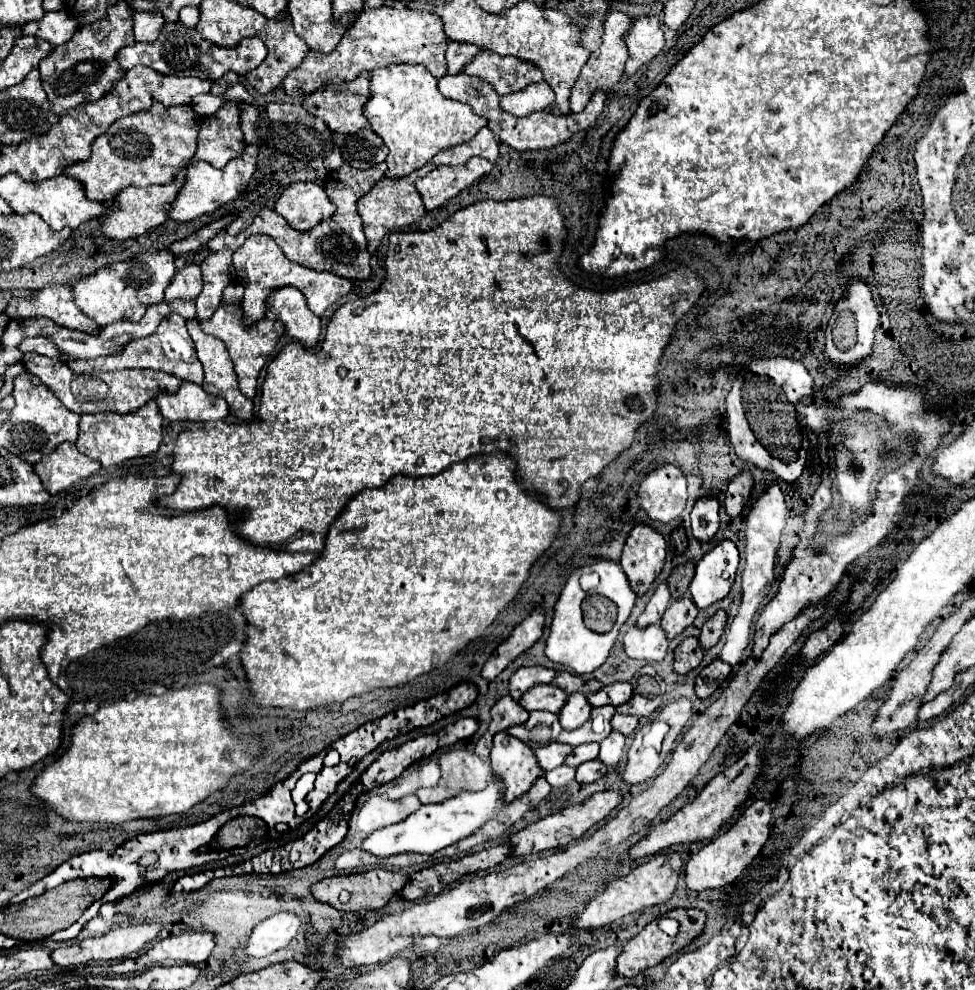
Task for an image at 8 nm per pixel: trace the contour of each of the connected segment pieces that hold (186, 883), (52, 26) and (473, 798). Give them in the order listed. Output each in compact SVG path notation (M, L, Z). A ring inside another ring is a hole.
M207 870L207 872L199 872L199 874L187 874L187 876L181 876L171 892L173 894L179 894L179 892L193 892L193 890L199 890L203 888L207 882L211 882L215 878L215 872L213 870Z
M45 12L45 18L23 26L25 36L43 38L51 46L61 46L69 42L75 30L77 30L77 20L73 20L67 12Z
M493 778L485 790L461 792L441 804L423 804L417 812L407 816L403 822L397 822L397 824L371 832L365 838L361 848L373 856L395 856L395 854L403 854L403 852L435 854L437 850L477 832L487 820L491 820L495 816L495 812L503 804L505 804L503 784L497 778Z

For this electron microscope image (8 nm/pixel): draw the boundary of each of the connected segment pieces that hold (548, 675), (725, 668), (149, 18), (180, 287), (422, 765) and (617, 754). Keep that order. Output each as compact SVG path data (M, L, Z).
M523 666L519 668L511 680L509 680L509 694L513 700L521 700L521 696L537 686L537 684L551 684L555 680L557 672L551 670L551 668L545 668L545 666Z
M721 658L713 660L709 666L705 666L695 682L695 692L699 698L709 698L731 674L731 666L723 662Z
M133 12L135 40L137 40L137 42L151 42L151 40L157 40L163 22L165 22L165 20L163 20L159 14Z
M189 262L185 268L177 270L173 276L173 282L165 290L165 302L171 302L175 298L185 298L185 300L195 300L201 292L203 278L201 278L201 268L199 264Z
M423 758L413 762L399 778L385 784L385 796L391 800L403 798L405 794L415 792L421 786L435 786L441 778L441 766L433 758Z
M611 732L603 742L601 742L601 752L599 752L599 760L605 762L607 766L615 766L621 760L623 748L625 748L625 734L621 732Z

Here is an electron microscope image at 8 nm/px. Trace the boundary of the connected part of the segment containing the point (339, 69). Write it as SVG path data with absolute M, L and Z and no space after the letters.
M381 6L377 10L363 10L357 20L365 20L365 24L353 24L333 52L323 54L309 50L301 66L285 76L283 90L289 98L303 100L323 84L353 80L361 72L383 68L389 64L423 64L435 78L443 78L447 74L447 36L443 32L443 22L437 14L427 10L397 10Z

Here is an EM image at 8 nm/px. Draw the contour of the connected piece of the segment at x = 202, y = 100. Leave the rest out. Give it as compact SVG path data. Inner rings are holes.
M201 94L201 96L193 98L191 106L193 106L193 110L197 110L197 114L211 116L211 114L215 114L223 106L223 98L217 98L213 94Z

